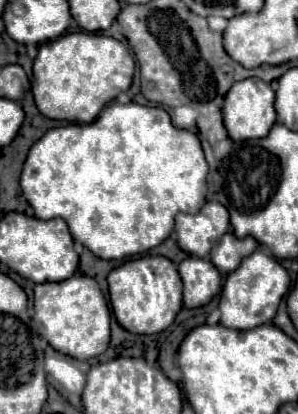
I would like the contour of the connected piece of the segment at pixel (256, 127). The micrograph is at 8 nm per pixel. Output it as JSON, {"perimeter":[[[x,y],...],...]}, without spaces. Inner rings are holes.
{"perimeter":[[[245,78],[241,82],[235,82],[231,90],[225,94],[225,106],[223,106],[223,120],[229,132],[229,138],[235,142],[265,138],[265,134],[269,134],[277,118],[273,104],[275,104],[275,92],[261,78]]]}

